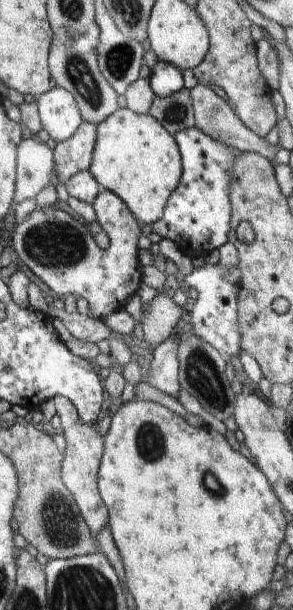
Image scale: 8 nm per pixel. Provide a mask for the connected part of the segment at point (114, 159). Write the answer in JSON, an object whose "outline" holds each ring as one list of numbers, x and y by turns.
{"outline":[[119,108,97,124,88,172,106,190,121,198,137,220,152,224,162,218,168,197,179,185,183,168,173,135,150,113,136,114,128,108]]}

